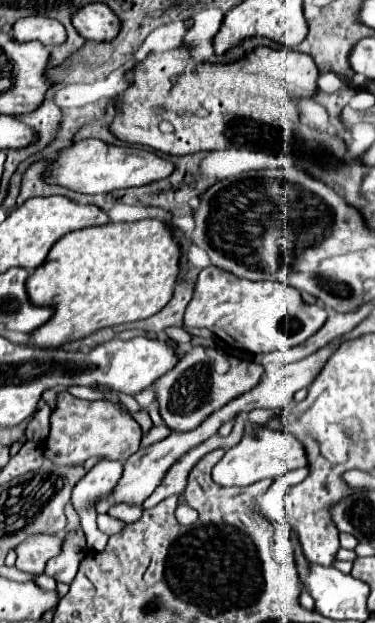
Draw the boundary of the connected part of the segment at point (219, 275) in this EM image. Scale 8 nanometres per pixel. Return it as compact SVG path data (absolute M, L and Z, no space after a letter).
M205 267L199 273L199 279L195 283L195 293L191 303L187 305L183 323L185 327L205 327L209 329L213 335L217 335L217 323L219 329L233 339L233 343L237 343L241 349L249 351L249 353L269 353L269 351L277 351L277 349L291 349L301 345L303 341L307 341L311 335L315 335L323 323L327 321L329 313L327 309L321 309L317 305L309 305L301 299L299 291L293 289L291 285L285 285L281 281L249 281L249 279L239 279L219 267Z

